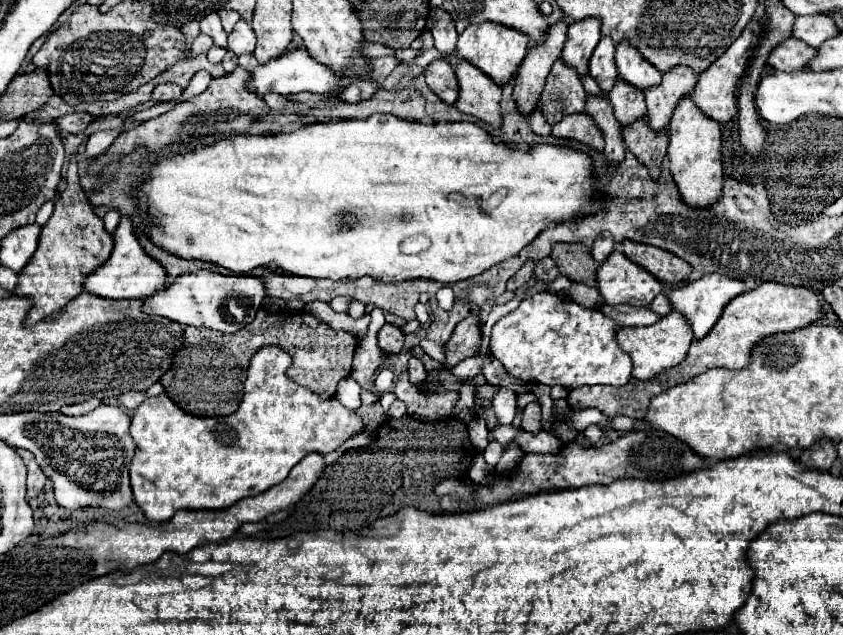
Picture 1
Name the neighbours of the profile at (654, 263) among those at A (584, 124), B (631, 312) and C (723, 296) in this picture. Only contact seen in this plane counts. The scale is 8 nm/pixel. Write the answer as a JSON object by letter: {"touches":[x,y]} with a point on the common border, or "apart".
{"A":"apart","B":"apart","C":{"touches":[677,284]}}

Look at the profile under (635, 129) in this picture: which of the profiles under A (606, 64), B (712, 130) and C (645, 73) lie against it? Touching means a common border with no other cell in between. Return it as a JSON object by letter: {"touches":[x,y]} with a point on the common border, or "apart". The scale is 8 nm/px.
{"A":"apart","B":{"touches":[667,146]},"C":"apart"}

